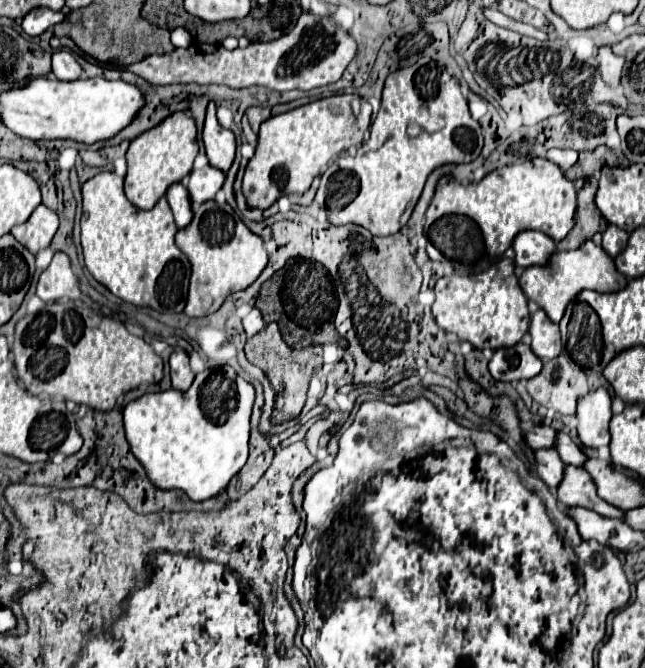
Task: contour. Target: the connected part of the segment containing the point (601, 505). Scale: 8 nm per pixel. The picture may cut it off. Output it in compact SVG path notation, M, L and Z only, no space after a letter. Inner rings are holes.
M565 465L565 481L561 481L561 485L557 487L557 501L561 501L565 507L585 507L597 511L603 517L623 517L621 509L597 497L595 483L591 481L589 473L573 465Z

